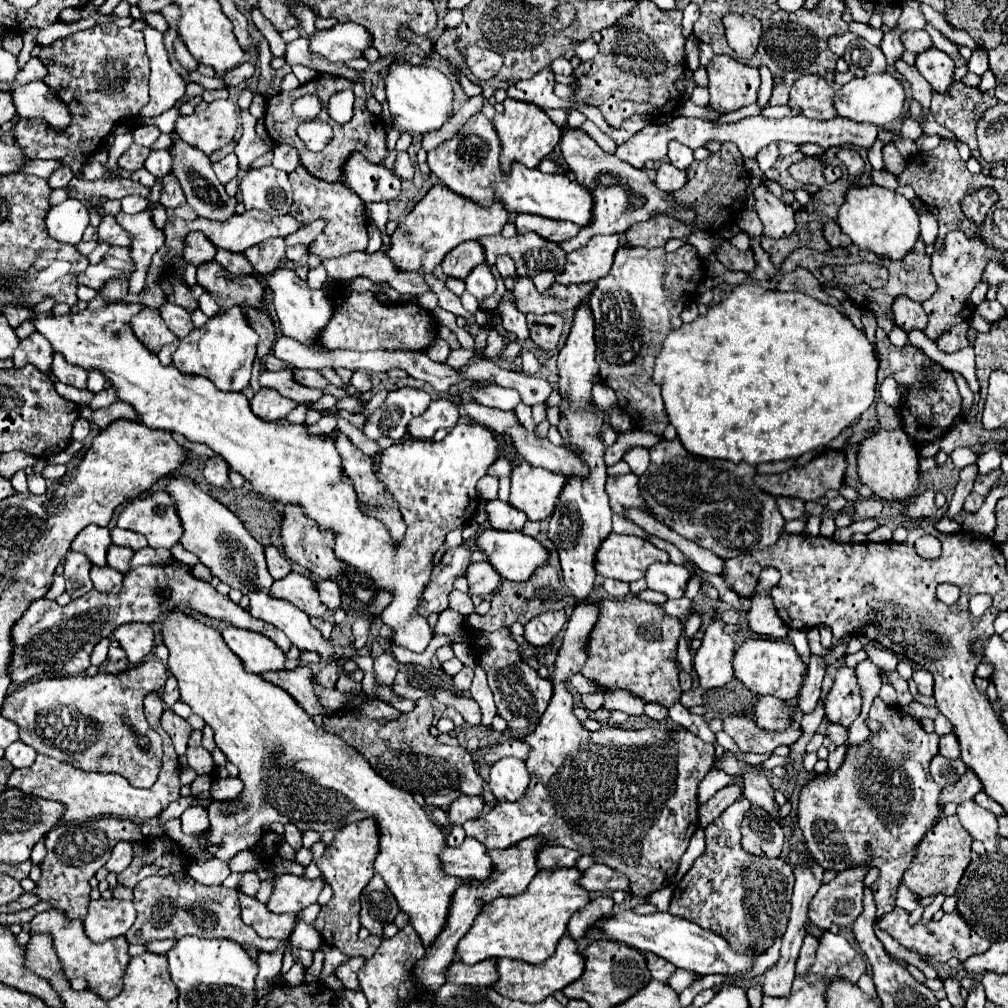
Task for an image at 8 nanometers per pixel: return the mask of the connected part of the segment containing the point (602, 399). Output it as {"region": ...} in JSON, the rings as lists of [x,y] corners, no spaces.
{"region":[[[598,382],[594,386],[594,392],[592,394],[594,394],[594,402],[600,404],[600,408],[606,408],[606,412],[610,412],[616,406],[616,394],[614,394],[614,390],[608,388],[602,382]]]}

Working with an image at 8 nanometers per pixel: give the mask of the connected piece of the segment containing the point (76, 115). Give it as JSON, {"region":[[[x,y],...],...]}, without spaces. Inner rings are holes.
{"region":[[[96,24],[88,30],[74,32],[68,38],[56,40],[50,48],[42,48],[38,58],[48,68],[44,84],[68,106],[72,120],[66,128],[56,130],[66,138],[44,140],[42,132],[50,128],[46,120],[42,120],[42,126],[26,124],[26,120],[20,118],[14,126],[14,142],[24,150],[26,158],[58,160],[62,166],[70,166],[74,176],[80,176],[84,162],[102,146],[104,136],[108,136],[120,120],[138,116],[148,104],[146,80],[150,76],[150,66],[144,34],[134,28],[116,28],[116,24]],[[108,76],[116,76],[116,80],[124,78],[124,82],[108,82]]]}

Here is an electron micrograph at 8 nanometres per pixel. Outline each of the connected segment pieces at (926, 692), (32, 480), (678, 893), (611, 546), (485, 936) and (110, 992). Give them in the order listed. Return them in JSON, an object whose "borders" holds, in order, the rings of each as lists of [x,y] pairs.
{"borders":[[[[916,668],[916,670],[914,670],[914,676],[912,676],[912,680],[916,682],[916,686],[918,686],[918,692],[920,692],[922,696],[932,696],[934,680],[932,680],[930,672],[926,672],[926,670],[922,670],[922,668]]],[[[28,474],[28,490],[34,492],[34,494],[46,492],[46,480],[38,474]]],[[[746,798],[734,802],[718,820],[704,828],[706,832],[706,850],[688,870],[688,874],[678,882],[678,890],[674,890],[674,906],[670,906],[670,914],[680,916],[698,924],[700,928],[712,930],[724,940],[730,940],[730,946],[738,952],[754,948],[756,952],[766,952],[772,942],[786,932],[788,916],[790,916],[790,898],[792,898],[792,866],[784,858],[756,858],[742,850],[740,846],[740,822],[744,814],[750,810],[750,802]]],[[[610,532],[596,550],[594,568],[604,578],[634,582],[654,562],[668,562],[668,554],[638,536],[620,536]]],[[[562,868],[558,872],[538,872],[522,894],[512,896],[512,898],[498,898],[492,904],[488,904],[476,916],[472,928],[456,944],[454,960],[460,960],[464,964],[476,964],[476,962],[482,962],[482,960],[488,960],[488,958],[502,958],[502,956],[506,956],[506,958],[522,960],[522,962],[528,962],[528,964],[544,962],[556,950],[558,940],[566,934],[566,924],[568,924],[570,916],[578,908],[584,908],[586,902],[590,902],[586,890],[578,888],[578,884],[576,884],[578,876],[582,876],[582,872],[578,872],[576,868]]],[[[46,910],[42,914],[36,914],[30,922],[30,932],[52,934],[56,954],[60,956],[60,964],[68,978],[84,978],[90,990],[102,1000],[110,1000],[118,994],[122,972],[126,970],[126,962],[130,960],[128,940],[124,936],[106,940],[102,944],[90,944],[90,940],[86,940],[86,934],[82,932],[82,920],[66,920],[58,910]]]]}

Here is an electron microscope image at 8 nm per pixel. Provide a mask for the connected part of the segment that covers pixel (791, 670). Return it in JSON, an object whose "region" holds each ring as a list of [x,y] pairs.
{"region":[[[768,638],[744,640],[734,652],[732,666],[734,666],[734,678],[742,682],[750,692],[760,696],[776,696],[780,700],[794,700],[804,680],[804,664],[796,648],[786,640],[768,640]]]}

